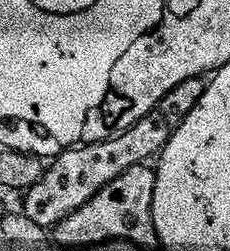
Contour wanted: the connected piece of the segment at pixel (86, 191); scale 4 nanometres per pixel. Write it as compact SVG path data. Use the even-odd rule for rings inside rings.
M190 78L184 81L183 84L178 85L169 93L168 97L164 97L160 101L160 105L151 108L148 115L137 122L132 129L126 130L124 134L118 135L116 138L109 139L106 142L89 143L87 145L80 145L73 148L67 148L67 151L57 156L45 168L44 175L36 185L32 186L25 192L24 209L22 209L23 216L32 221L33 224L40 225L43 229L52 229L65 217L71 216L76 210L83 207L96 195L106 184L111 184L116 177L120 177L128 169L143 166L156 156L159 156L166 147L170 139L171 133L175 127L183 123L184 117L188 115L198 104L200 97L206 92L207 80L205 78Z

